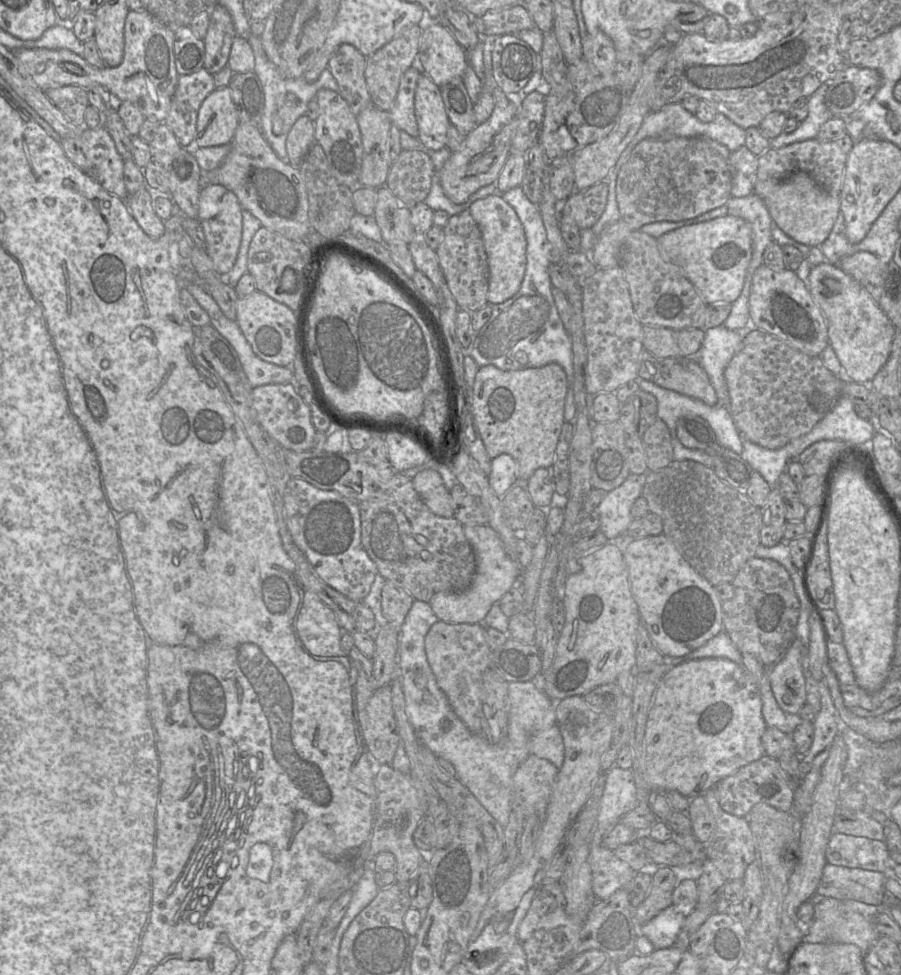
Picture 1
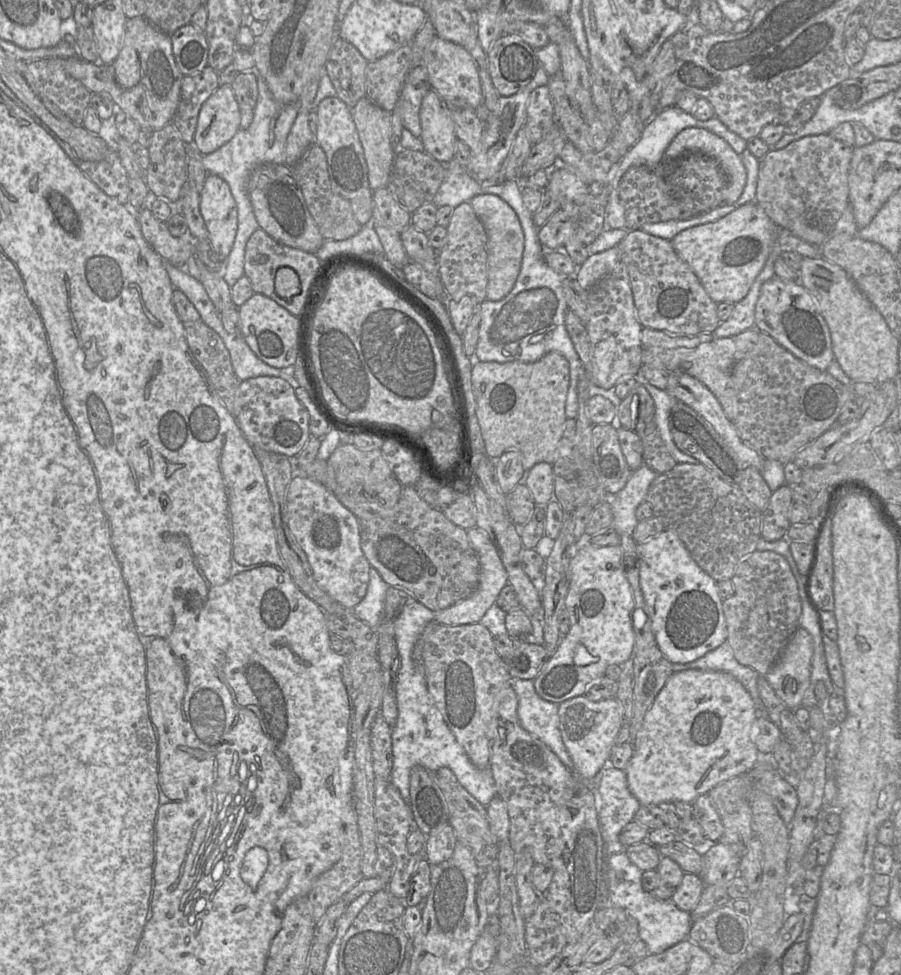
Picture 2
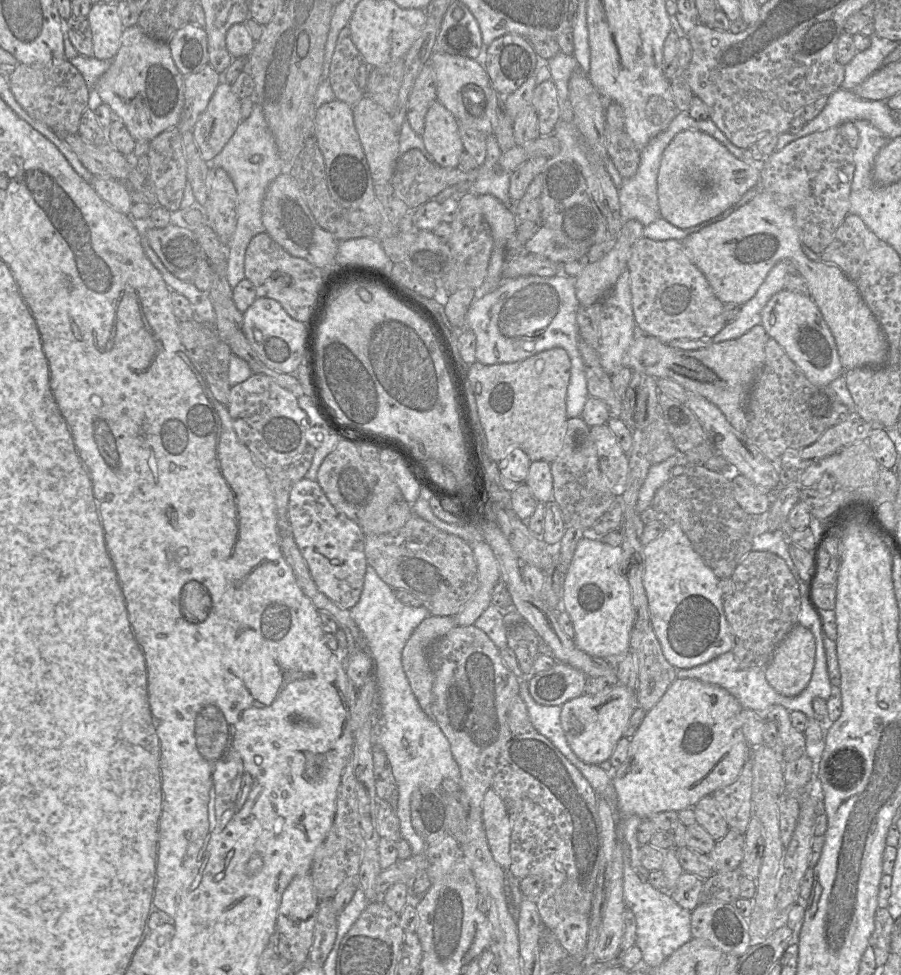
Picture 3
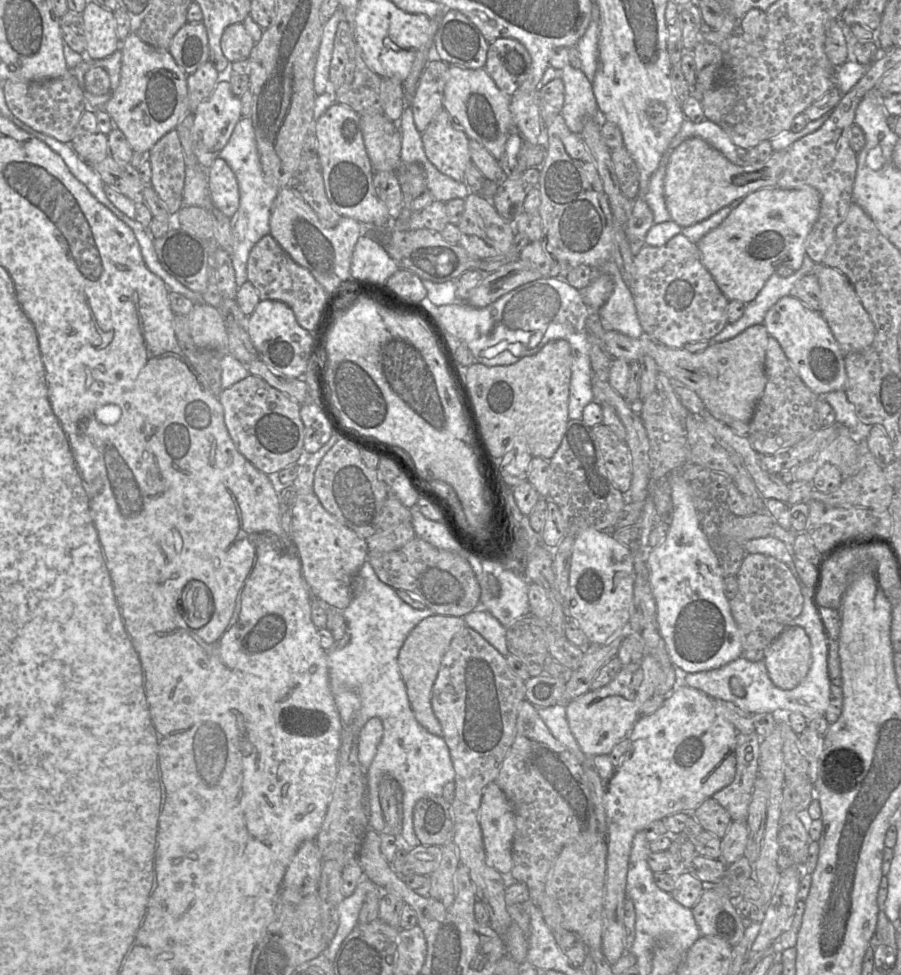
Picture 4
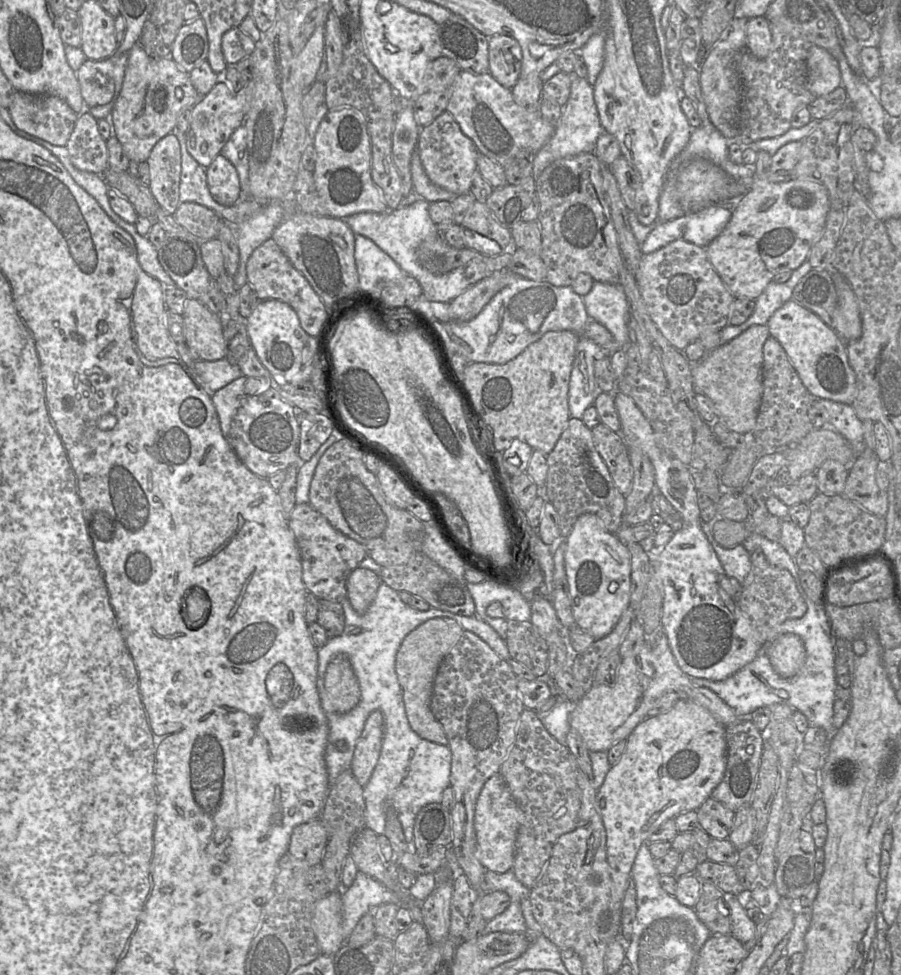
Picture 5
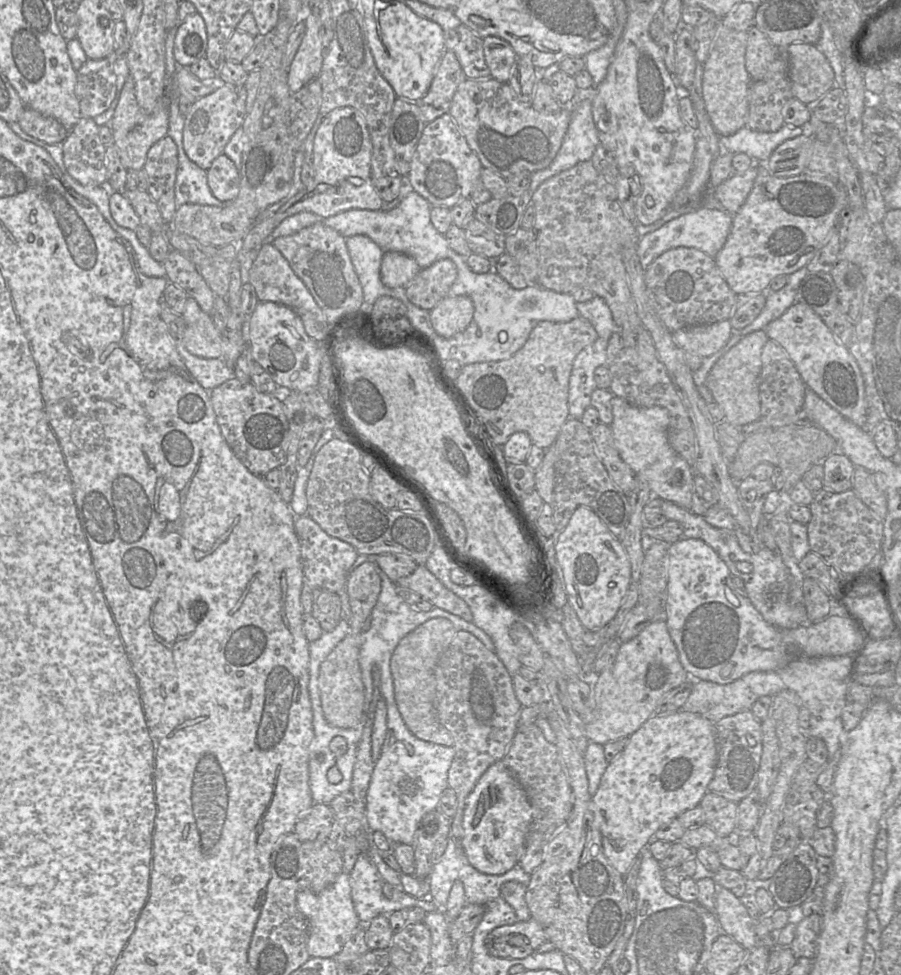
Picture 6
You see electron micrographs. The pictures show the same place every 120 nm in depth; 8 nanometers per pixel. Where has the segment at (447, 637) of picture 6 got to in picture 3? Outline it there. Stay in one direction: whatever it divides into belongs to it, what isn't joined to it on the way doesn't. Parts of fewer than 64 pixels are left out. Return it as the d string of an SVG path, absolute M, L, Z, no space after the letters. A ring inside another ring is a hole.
M430 614L414 629L402 651L404 672L420 707L428 716L431 716L434 682L429 648L456 625L455 617Z

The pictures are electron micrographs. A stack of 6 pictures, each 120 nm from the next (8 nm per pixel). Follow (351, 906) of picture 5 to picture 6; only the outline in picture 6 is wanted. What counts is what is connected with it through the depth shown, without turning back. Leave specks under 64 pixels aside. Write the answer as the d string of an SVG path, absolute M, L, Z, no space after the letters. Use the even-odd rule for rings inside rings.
M359 853L349 876L353 906L361 924L368 924L379 915L423 908L425 904L425 900L417 899L396 888L392 898L387 899L382 892L384 882L366 853Z

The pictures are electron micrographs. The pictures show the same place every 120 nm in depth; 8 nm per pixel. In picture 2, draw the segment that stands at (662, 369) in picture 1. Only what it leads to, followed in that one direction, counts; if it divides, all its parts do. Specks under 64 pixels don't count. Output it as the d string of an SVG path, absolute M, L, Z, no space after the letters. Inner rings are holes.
M669 373L666 391L703 417L746 467L752 466L761 471L765 458L741 439L735 425L727 418L719 401L701 381L685 373Z

